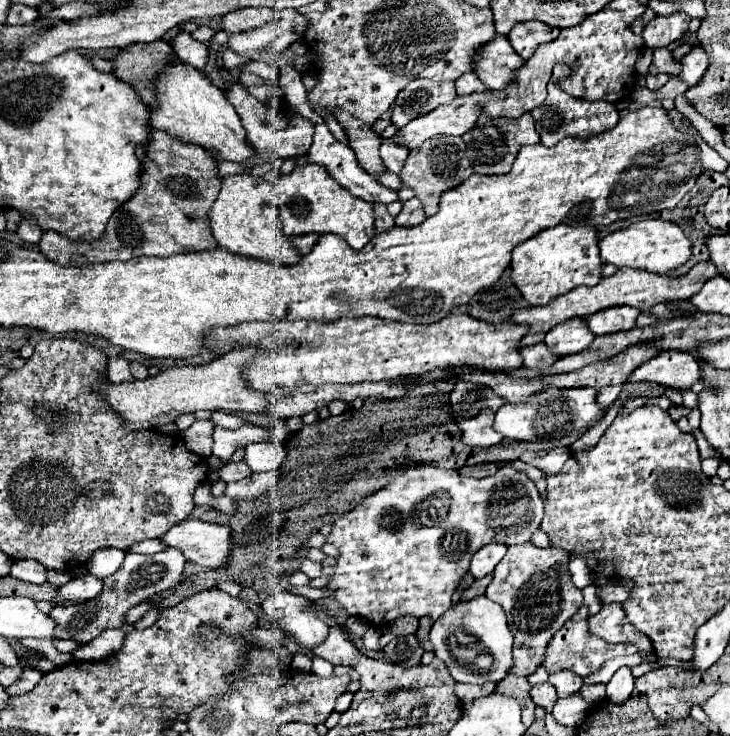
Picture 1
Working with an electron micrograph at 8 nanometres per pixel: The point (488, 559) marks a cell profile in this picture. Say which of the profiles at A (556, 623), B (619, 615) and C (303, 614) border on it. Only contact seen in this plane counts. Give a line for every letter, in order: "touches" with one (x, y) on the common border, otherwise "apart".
A: touches (499, 560)
B: apart
C: apart

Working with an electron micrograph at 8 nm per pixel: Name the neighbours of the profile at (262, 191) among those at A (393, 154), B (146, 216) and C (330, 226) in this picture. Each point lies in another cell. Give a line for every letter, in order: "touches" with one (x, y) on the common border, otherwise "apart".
A: apart
B: touches (208, 214)
C: touches (278, 214)

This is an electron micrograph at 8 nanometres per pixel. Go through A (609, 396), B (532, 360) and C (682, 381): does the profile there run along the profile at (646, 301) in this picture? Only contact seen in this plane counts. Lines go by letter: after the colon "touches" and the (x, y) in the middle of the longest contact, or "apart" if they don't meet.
A: apart
B: touches (531, 344)
C: apart

